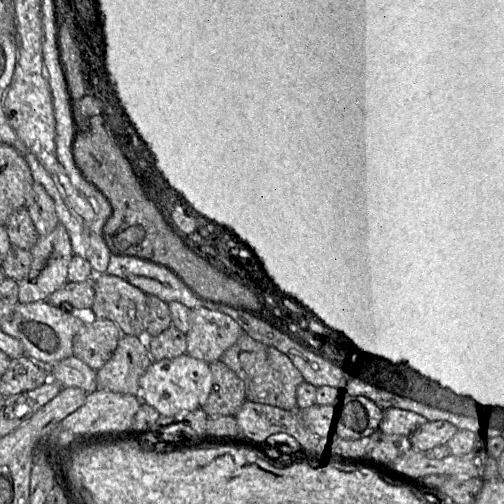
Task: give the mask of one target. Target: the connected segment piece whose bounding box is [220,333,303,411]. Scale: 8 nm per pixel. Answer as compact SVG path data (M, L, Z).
M244 333L223 353L220 360L244 383L247 401L285 411L297 411L295 394L303 382L302 377L291 361L274 347L260 343Z

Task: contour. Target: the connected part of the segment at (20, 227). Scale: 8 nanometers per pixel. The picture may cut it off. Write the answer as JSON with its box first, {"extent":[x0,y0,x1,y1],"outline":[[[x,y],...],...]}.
{"extent":[5,206,40,250],"outline":[[[25,206],[10,215],[5,228],[12,247],[31,250],[40,237]]]}

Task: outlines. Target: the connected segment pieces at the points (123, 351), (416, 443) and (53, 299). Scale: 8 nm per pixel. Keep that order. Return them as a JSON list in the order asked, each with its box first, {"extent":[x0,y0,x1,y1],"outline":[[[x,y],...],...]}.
[{"extent":[97,335,152,397],"outline":[[[122,335],[110,360],[97,370],[97,390],[140,397],[139,379],[152,362],[146,338]]]},{"extent":[410,420,457,452],"outline":[[[444,420],[430,421],[411,434],[410,444],[413,449],[426,452],[436,446],[446,444],[457,431],[457,427],[450,422]]]},{"extent":[45,276,95,314],"outline":[[[92,276],[82,282],[66,282],[60,289],[50,294],[45,300],[50,305],[59,307],[61,310],[66,310],[66,307],[61,307],[62,302],[68,302],[74,313],[91,314],[91,307],[95,297],[95,278]]]}]

